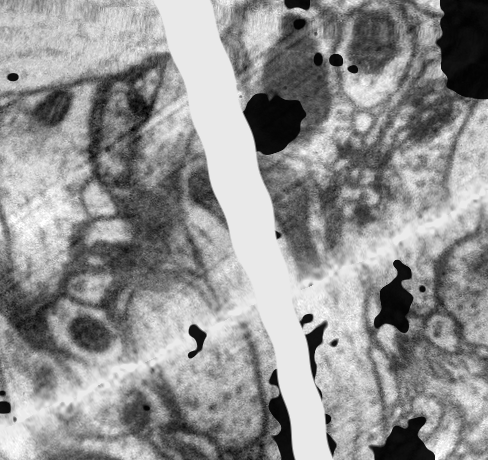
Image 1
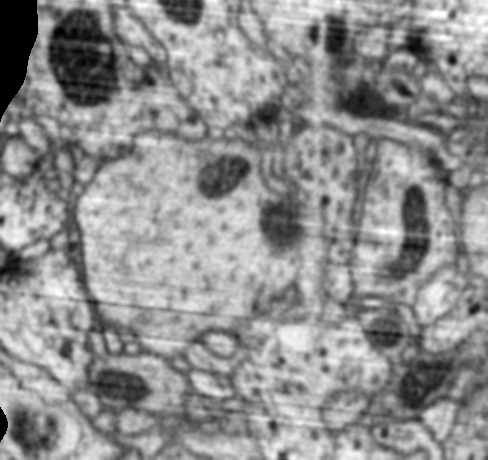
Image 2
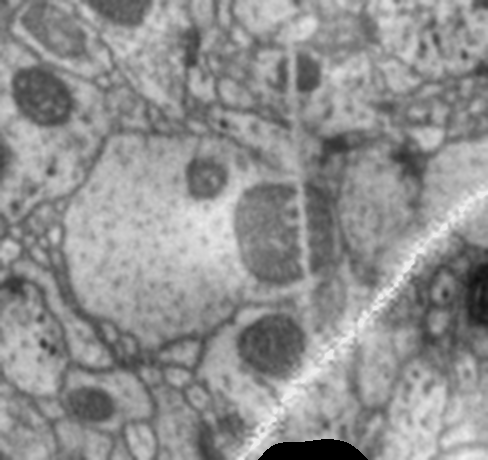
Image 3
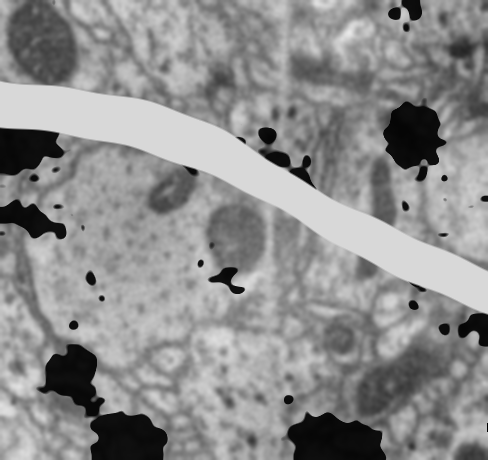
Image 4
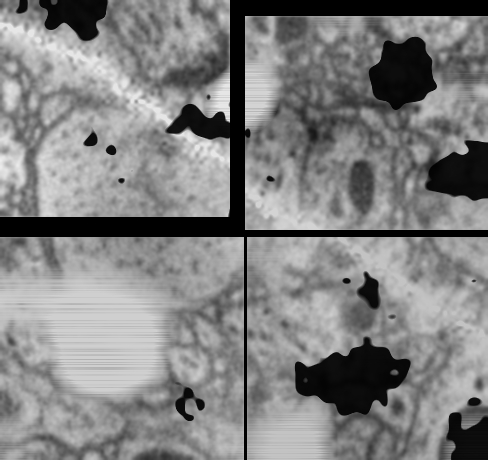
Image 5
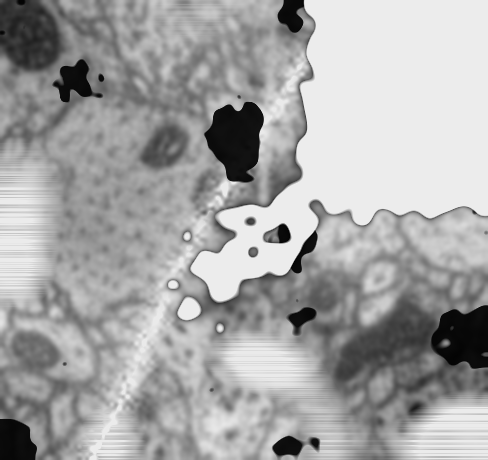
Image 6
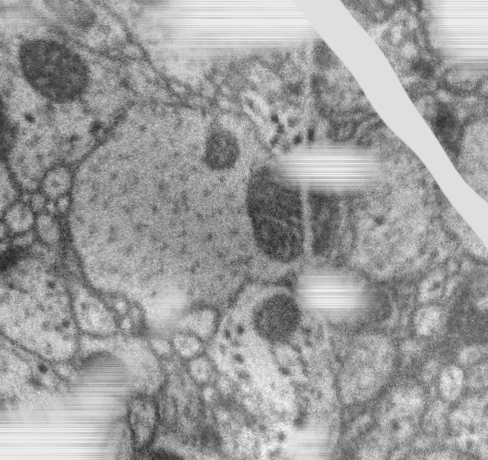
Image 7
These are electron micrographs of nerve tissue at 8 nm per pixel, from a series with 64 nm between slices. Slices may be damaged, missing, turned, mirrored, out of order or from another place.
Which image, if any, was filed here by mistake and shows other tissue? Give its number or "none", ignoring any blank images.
1

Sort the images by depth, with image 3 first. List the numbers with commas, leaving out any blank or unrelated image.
3, 7, 6, 4, 2, 5

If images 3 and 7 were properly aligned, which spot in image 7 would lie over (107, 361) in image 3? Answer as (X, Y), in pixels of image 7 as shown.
(112, 327)

